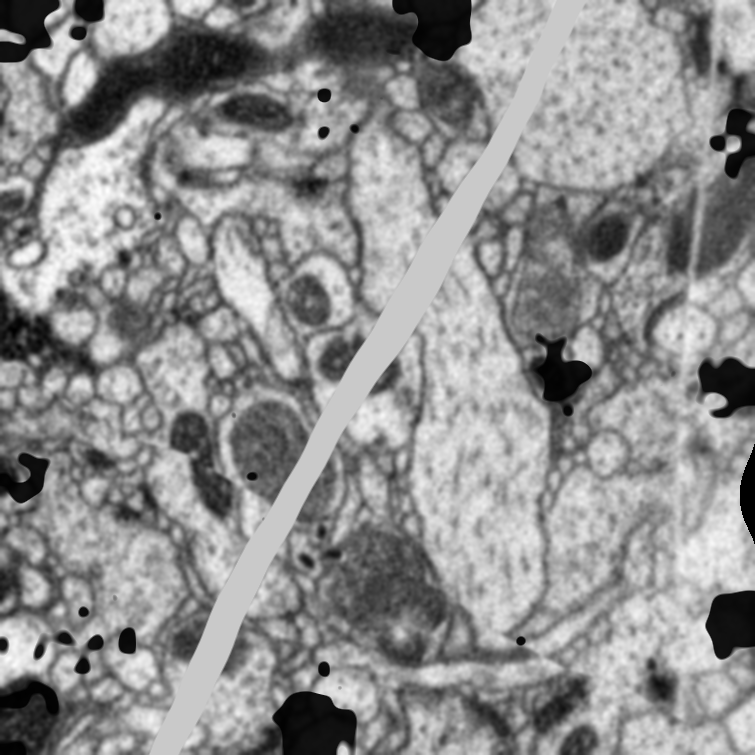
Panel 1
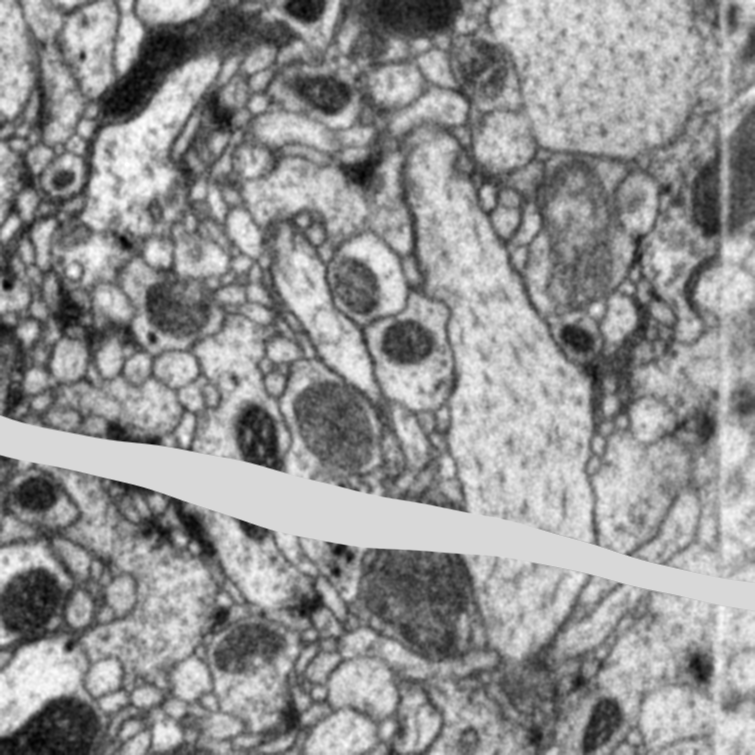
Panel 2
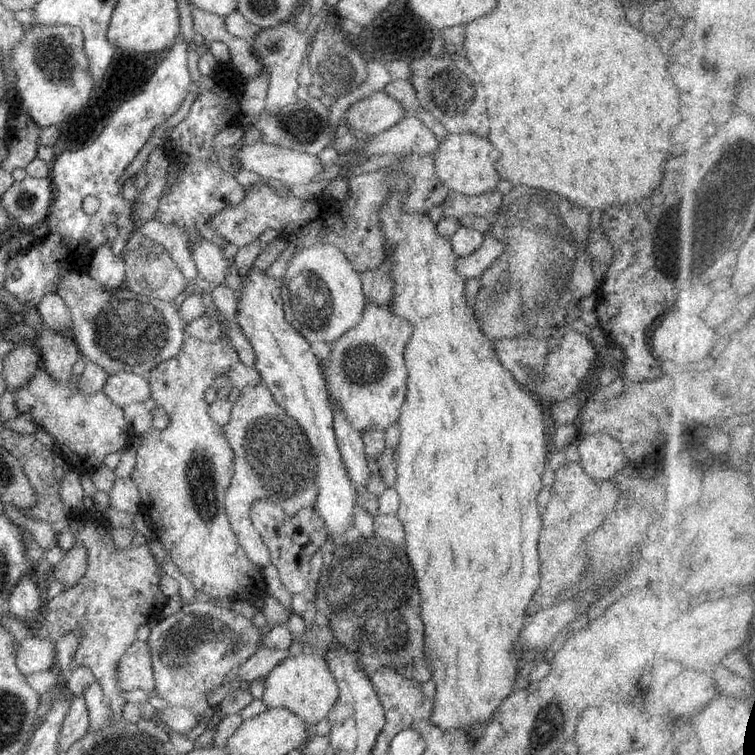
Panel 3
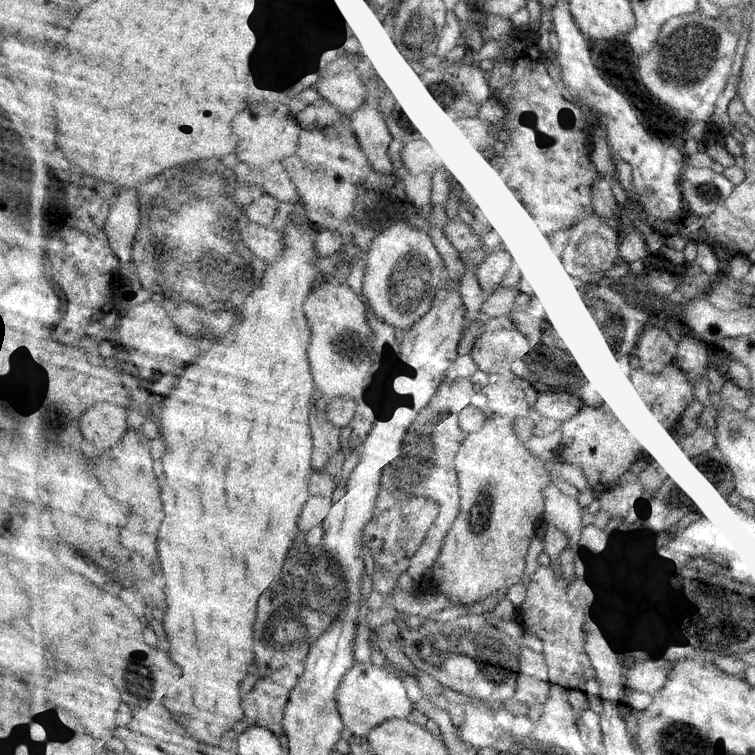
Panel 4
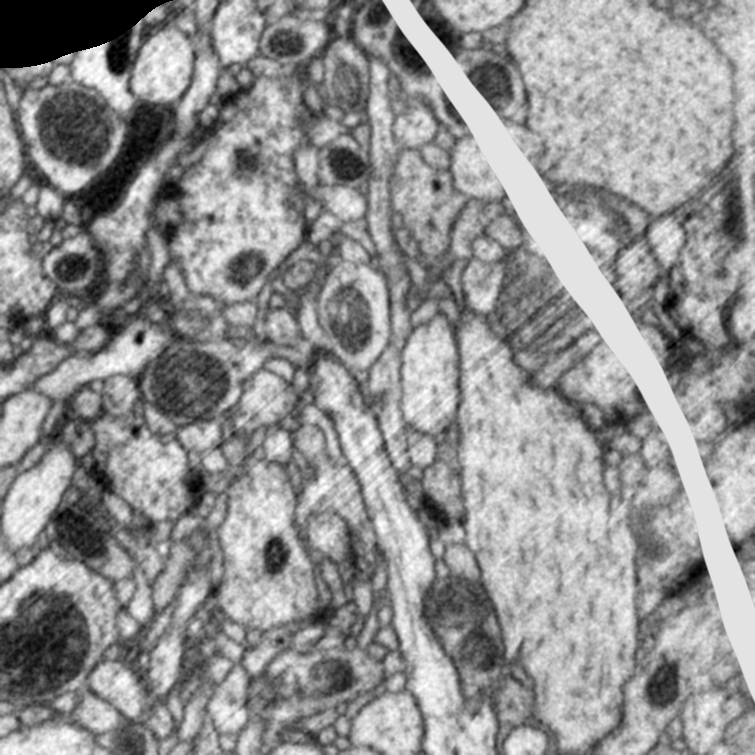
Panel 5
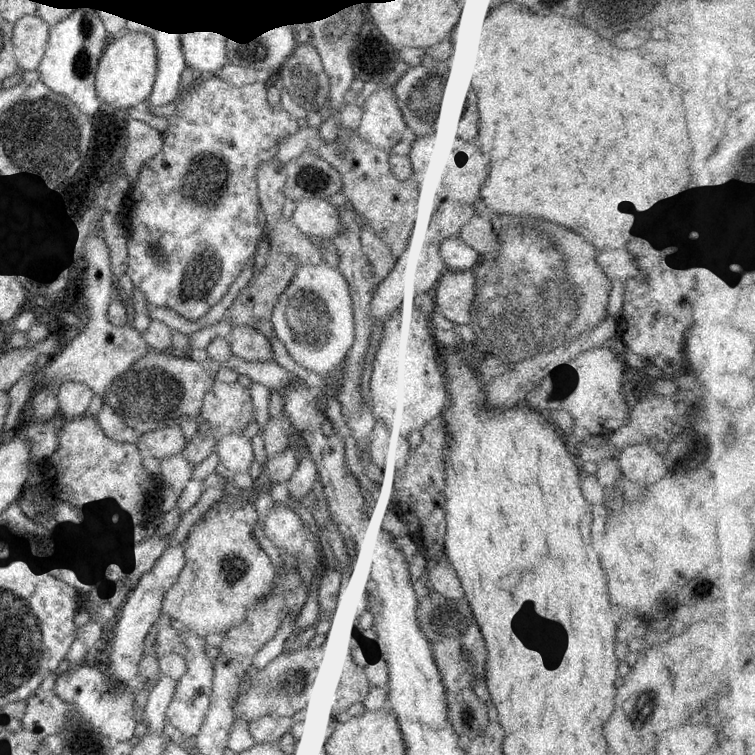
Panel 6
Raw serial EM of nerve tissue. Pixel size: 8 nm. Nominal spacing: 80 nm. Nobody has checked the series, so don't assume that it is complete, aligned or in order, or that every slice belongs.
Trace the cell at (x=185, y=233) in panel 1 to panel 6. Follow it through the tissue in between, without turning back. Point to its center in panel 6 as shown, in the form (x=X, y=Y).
(x=246, y=344)

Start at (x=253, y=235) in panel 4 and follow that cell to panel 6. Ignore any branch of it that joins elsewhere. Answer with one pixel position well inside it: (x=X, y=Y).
(x=453, y=296)

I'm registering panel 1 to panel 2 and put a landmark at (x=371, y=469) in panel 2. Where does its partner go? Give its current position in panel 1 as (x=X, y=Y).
(x=328, y=509)

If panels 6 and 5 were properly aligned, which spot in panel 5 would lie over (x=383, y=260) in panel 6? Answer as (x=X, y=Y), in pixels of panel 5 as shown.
(x=416, y=253)

